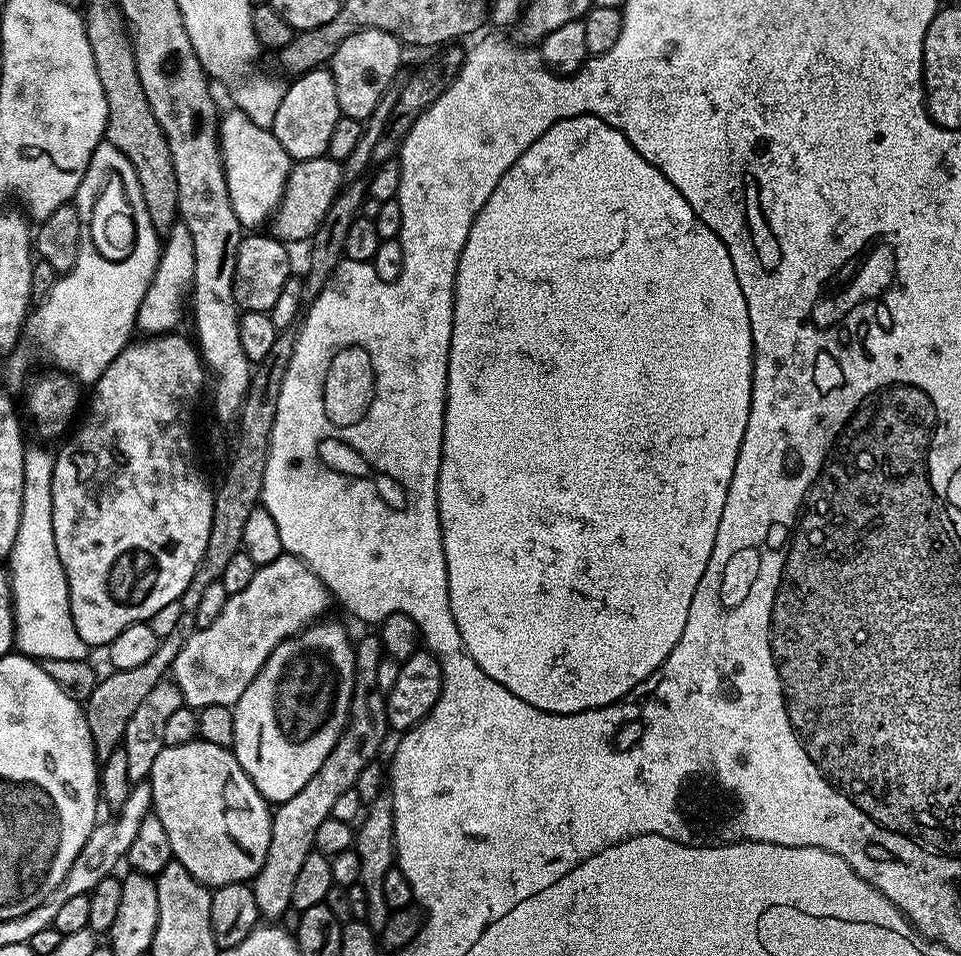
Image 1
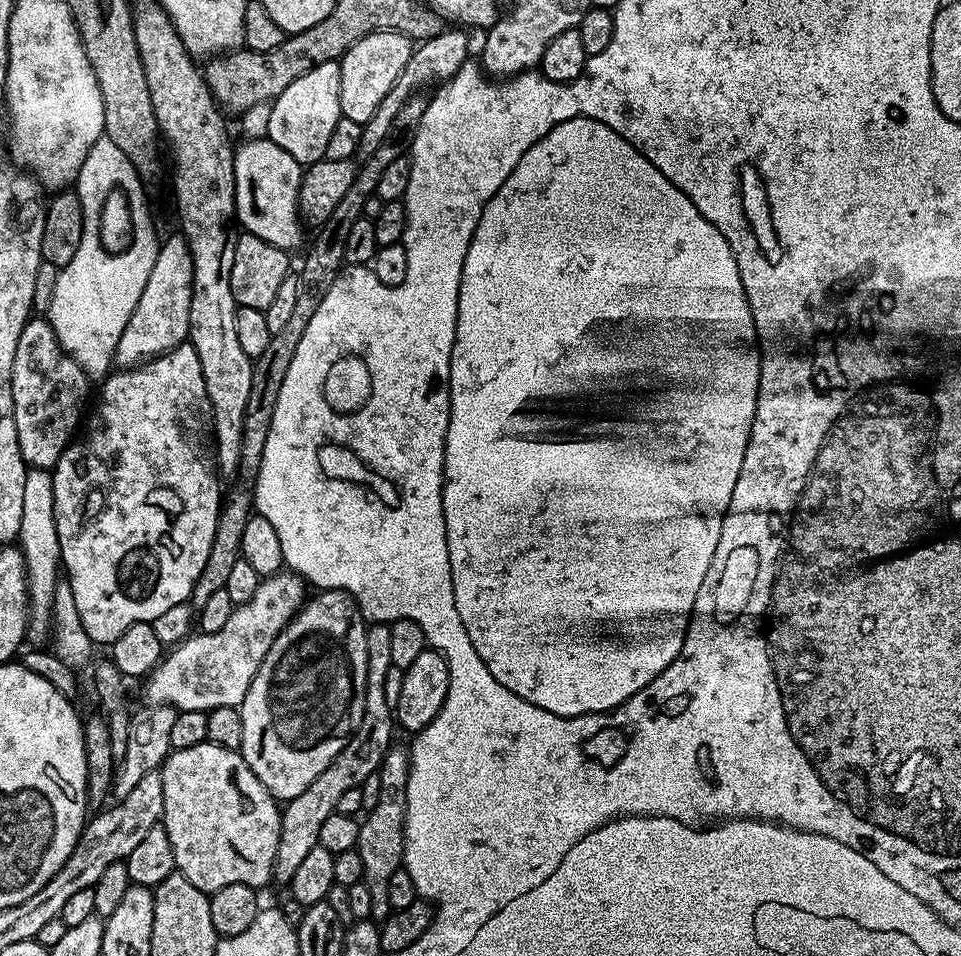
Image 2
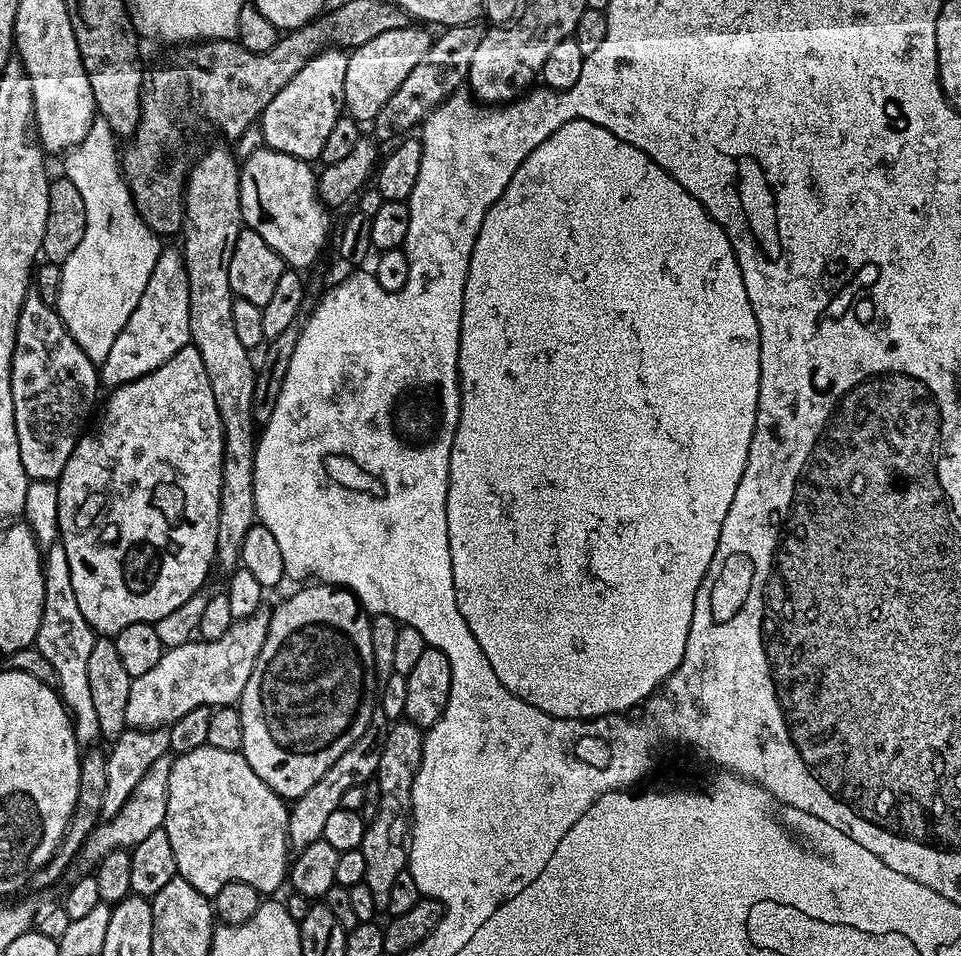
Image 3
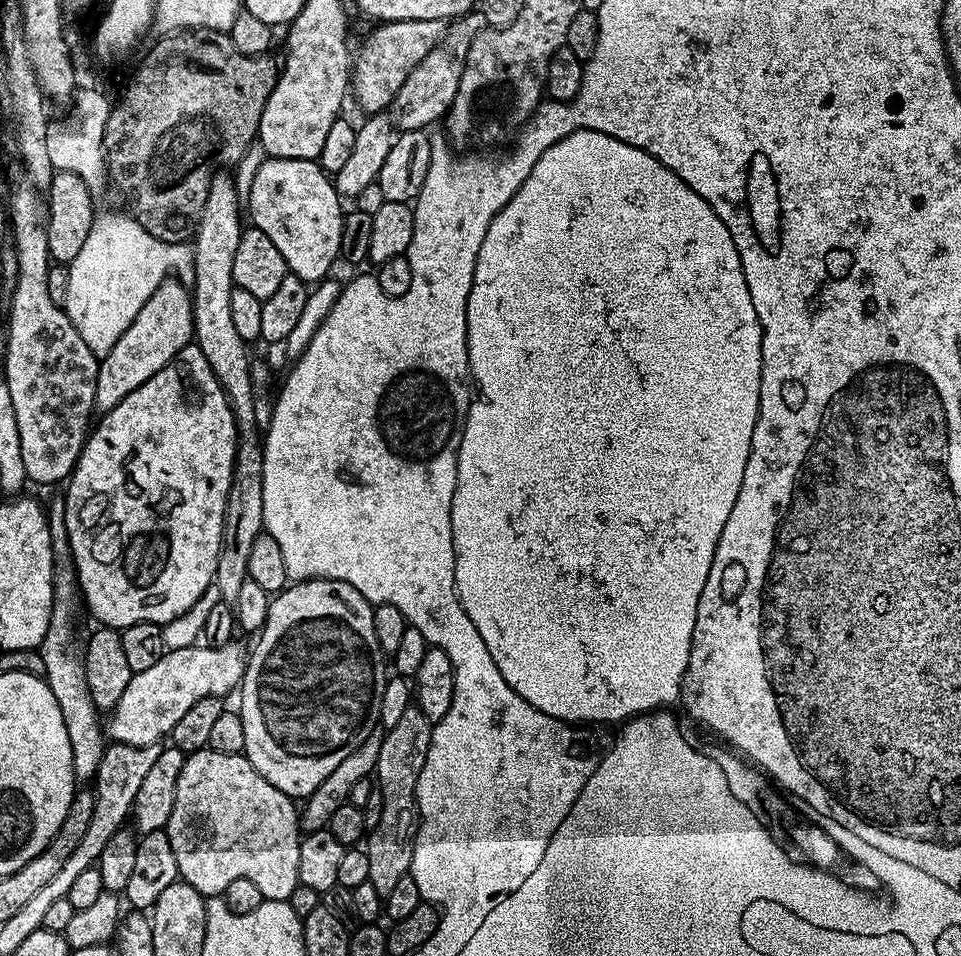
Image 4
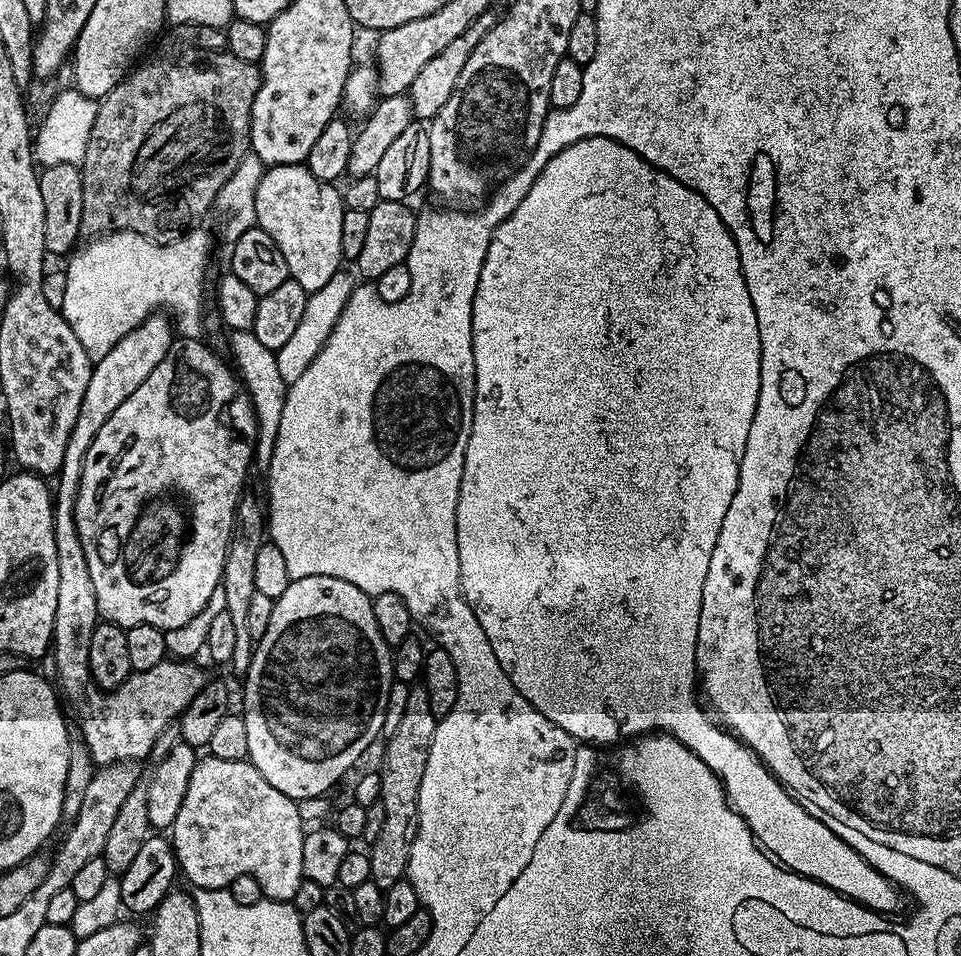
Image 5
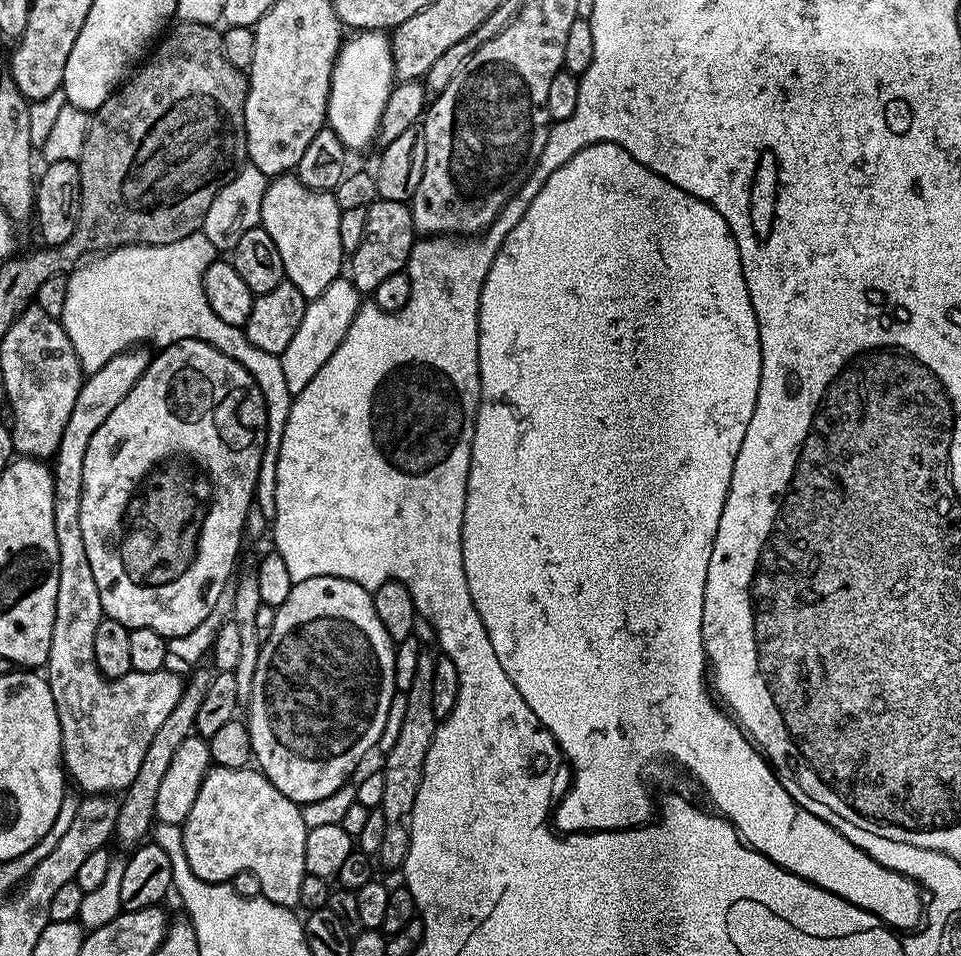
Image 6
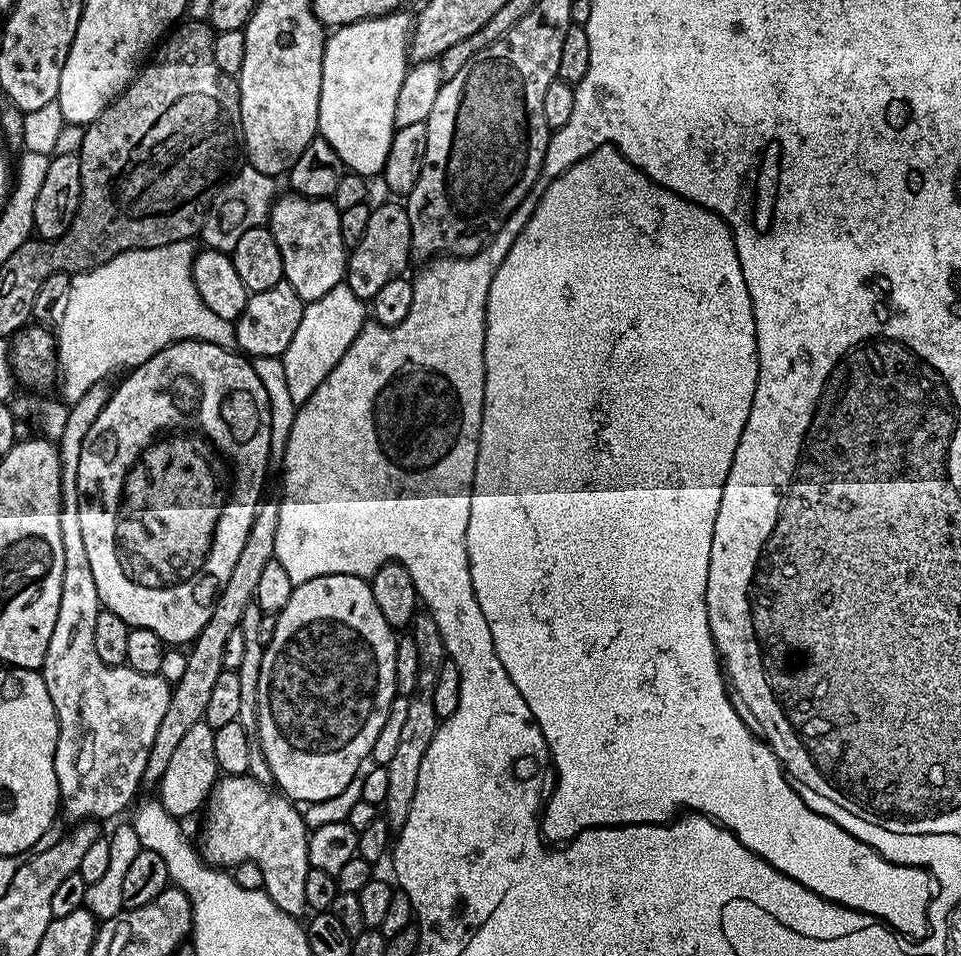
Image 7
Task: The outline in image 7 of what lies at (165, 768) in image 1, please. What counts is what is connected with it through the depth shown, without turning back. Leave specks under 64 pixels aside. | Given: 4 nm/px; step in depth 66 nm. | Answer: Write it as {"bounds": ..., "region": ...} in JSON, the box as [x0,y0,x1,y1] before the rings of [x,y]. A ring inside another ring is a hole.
{"bounds":[198,776,309,918],"region":[[[224,776],[217,779],[208,796],[204,816],[204,833],[198,840],[198,851],[204,863],[221,870],[231,869],[242,862],[254,862],[262,866],[264,879],[263,891],[267,892],[273,902],[286,914],[297,918],[309,911],[306,902],[306,874],[308,873],[308,833],[309,825],[304,825],[304,816],[297,805],[269,785],[260,784],[253,776]]]}

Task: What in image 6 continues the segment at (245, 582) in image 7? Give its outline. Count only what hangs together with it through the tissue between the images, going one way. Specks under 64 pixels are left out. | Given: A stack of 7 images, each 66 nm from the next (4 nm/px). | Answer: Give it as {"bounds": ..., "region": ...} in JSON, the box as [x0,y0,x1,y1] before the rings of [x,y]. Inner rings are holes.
{"bounds":[114,671,213,846],"region":[[[211,671],[194,672],[187,677],[182,690],[182,698],[178,698],[178,706],[174,706],[174,710],[170,710],[170,714],[162,722],[162,727],[154,734],[150,747],[142,757],[142,766],[138,766],[138,774],[134,774],[134,782],[130,782],[130,786],[124,789],[119,797],[120,809],[116,815],[116,831],[114,833],[117,841],[120,839],[124,844],[136,846],[147,837],[144,836],[147,832],[149,835],[153,831],[156,820],[156,799],[162,790],[162,777],[166,775],[166,769],[169,768],[178,746],[182,746],[182,742],[186,742],[186,738],[193,735],[202,697],[206,695],[206,690],[213,678]]]}

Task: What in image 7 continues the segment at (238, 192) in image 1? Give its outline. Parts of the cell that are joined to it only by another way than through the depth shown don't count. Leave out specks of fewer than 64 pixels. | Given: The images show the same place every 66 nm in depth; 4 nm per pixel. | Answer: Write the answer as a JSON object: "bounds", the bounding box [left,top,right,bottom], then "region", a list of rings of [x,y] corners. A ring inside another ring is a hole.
{"bounds":[270,195,348,302],"region":[[[281,195],[272,206],[270,230],[282,254],[284,280],[294,286],[305,302],[311,302],[322,298],[322,294],[330,294],[346,276],[348,252],[342,242],[341,211],[331,199],[311,200],[309,196],[287,195]]]}

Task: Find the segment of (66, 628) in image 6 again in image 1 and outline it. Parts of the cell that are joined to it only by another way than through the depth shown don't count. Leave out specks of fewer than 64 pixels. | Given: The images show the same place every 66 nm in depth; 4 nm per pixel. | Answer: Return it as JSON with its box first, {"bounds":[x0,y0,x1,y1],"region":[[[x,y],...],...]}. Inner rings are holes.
{"bounds":[136,222,333,710],"region":[[[177,222],[163,237],[160,261],[154,270],[154,278],[142,298],[142,306],[136,315],[136,328],[144,334],[168,334],[186,312],[186,301],[190,296],[194,278],[194,238],[182,222]],[[285,554],[259,565],[254,578],[250,578],[250,586],[229,596],[222,614],[210,626],[197,628],[174,658],[170,676],[180,687],[185,705],[197,710],[215,704],[236,705],[242,690],[250,686],[272,651],[303,628],[317,623],[333,600],[318,574],[311,572],[299,556]]]}

